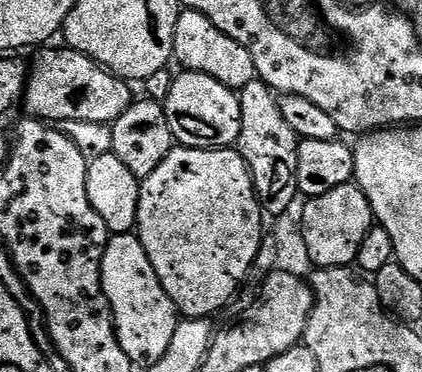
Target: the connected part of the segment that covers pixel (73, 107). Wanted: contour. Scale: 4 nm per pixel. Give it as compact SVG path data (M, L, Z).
M75 49L38 50L35 62L30 62L27 83L21 94L21 105L27 108L26 116L48 123L77 119L81 123L111 125L130 107L132 86L114 77L109 70L81 55Z

